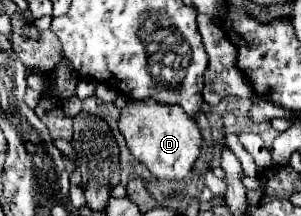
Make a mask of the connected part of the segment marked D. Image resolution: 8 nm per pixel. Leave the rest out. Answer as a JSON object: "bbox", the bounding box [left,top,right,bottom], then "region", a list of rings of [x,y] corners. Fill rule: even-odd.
{"bbox":[118,98,202,180],"region":[[[130,98],[128,106],[120,110],[118,128],[126,138],[132,156],[140,160],[156,178],[186,180],[194,160],[200,154],[202,138],[198,126],[180,106],[166,106],[154,100],[134,102]]]}

